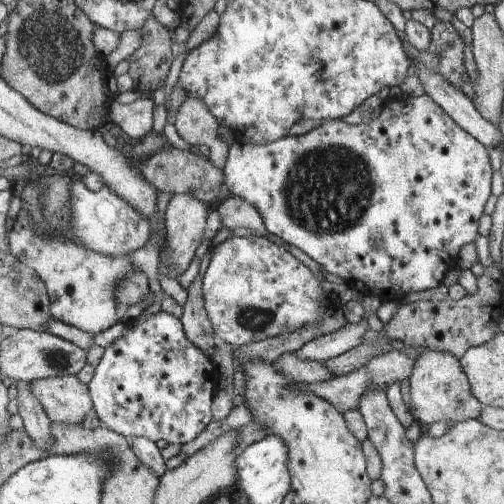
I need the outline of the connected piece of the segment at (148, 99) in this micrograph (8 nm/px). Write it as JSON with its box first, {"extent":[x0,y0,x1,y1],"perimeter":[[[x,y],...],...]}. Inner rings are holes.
{"extent":[110,95,156,140],"perimeter":[[[144,95],[125,105],[112,100],[110,118],[130,138],[138,140],[152,130],[152,109],[156,103],[152,95]]]}

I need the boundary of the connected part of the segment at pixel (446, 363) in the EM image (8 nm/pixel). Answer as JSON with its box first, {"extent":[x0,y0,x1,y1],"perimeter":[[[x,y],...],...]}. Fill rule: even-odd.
{"extent":[410,349,483,427],"perimeter":[[[426,349],[414,360],[410,380],[410,402],[413,418],[421,427],[434,422],[460,422],[479,419],[483,404],[474,396],[469,378],[462,370],[461,362],[446,350]]]}

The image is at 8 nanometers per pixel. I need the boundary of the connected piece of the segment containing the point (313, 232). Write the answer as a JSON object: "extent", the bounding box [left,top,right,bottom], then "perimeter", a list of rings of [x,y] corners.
{"extent":[223,94,492,302],"perimeter":[[[405,94],[399,98],[388,99],[384,102],[379,116],[366,124],[351,125],[343,119],[332,119],[324,121],[322,126],[310,130],[308,134],[295,137],[288,135],[276,142],[252,145],[251,142],[236,140],[230,145],[230,158],[226,160],[223,173],[230,194],[245,199],[257,208],[258,214],[261,214],[265,221],[267,232],[280,236],[288,244],[300,248],[304,254],[316,260],[328,274],[342,278],[357,291],[377,296],[382,302],[390,300],[402,302],[405,296],[413,291],[422,292],[442,284],[446,271],[457,264],[457,256],[462,246],[476,240],[478,220],[484,212],[486,200],[490,198],[490,178],[492,178],[486,148],[427,94],[418,97]]]}

